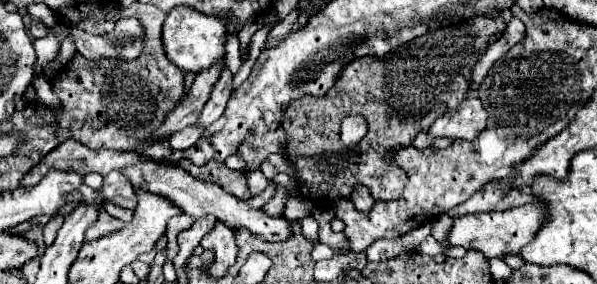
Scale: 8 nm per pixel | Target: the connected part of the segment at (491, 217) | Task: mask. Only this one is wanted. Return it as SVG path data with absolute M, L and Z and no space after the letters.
M531 202L523 204L519 208L511 208L505 212L481 212L481 214L465 214L457 216L453 220L453 228L449 232L449 238L445 240L445 246L463 246L473 248L485 254L485 258L501 258L505 254L519 254L521 248L535 238L535 234L543 228L547 220L547 204L545 202Z

